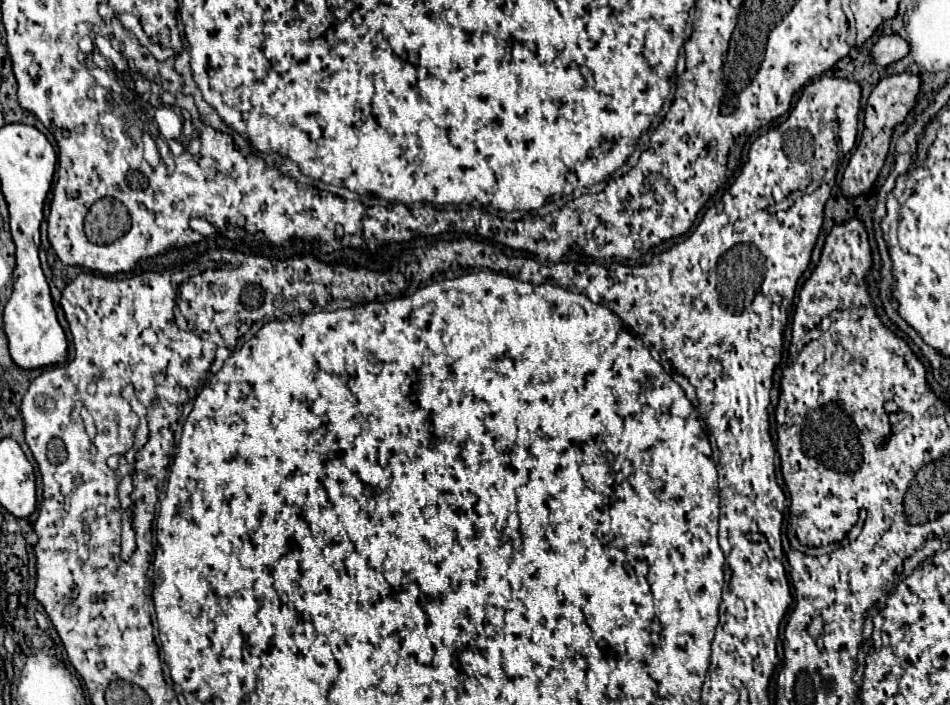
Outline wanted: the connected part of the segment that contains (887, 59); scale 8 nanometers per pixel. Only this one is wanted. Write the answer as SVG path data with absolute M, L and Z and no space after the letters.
M896 33L881 36L871 49L873 62L882 67L901 60L909 53L909 44Z

